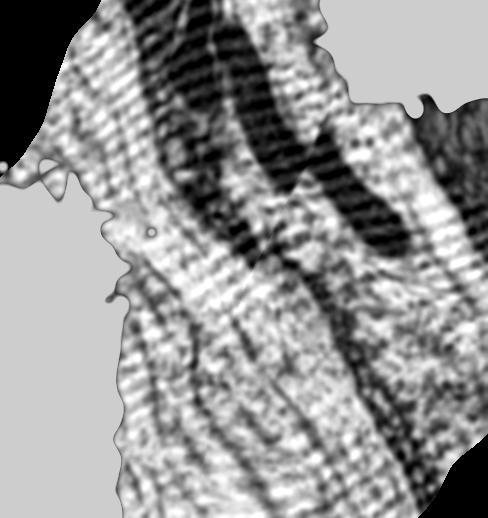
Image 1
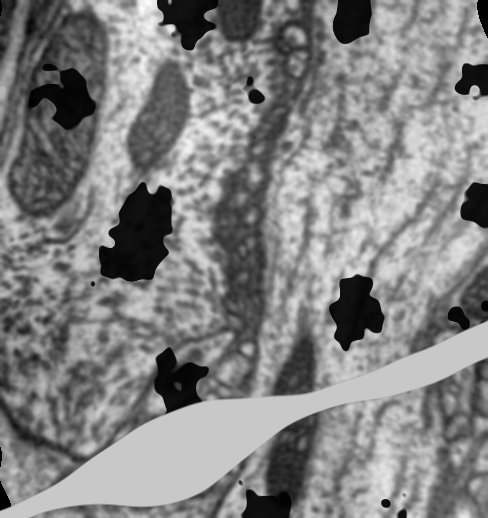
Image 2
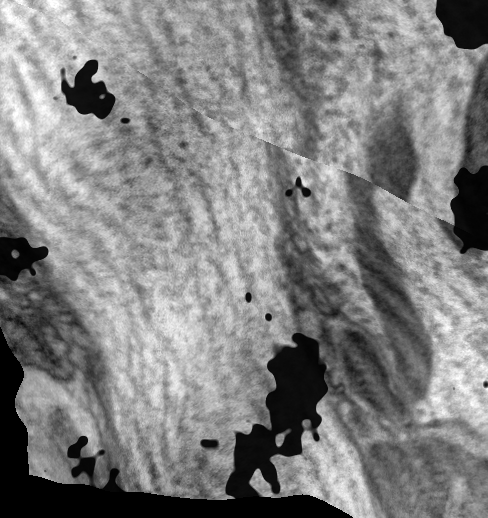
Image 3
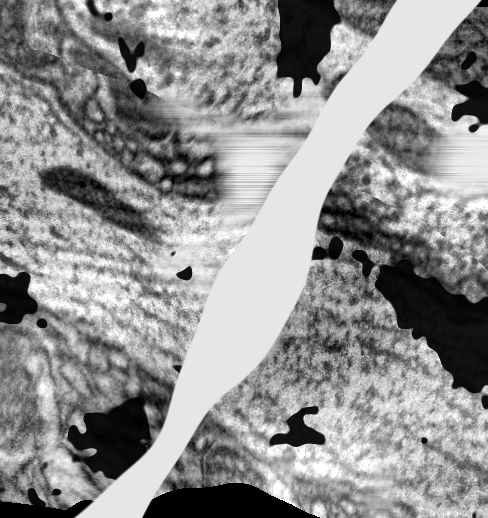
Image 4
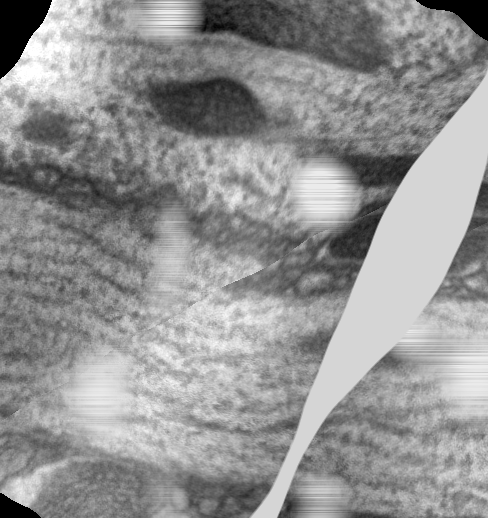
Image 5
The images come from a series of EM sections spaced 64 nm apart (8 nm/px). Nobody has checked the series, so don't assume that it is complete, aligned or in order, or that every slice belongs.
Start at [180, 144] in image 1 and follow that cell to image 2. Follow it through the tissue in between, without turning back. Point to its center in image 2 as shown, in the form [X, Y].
[232, 375]

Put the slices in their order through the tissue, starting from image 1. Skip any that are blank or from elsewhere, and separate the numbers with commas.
1, 3, 5, 4, 2

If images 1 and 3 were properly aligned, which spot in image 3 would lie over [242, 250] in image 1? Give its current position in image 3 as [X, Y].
[285, 209]

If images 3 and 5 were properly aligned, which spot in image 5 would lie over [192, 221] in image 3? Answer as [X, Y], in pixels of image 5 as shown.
[164, 360]

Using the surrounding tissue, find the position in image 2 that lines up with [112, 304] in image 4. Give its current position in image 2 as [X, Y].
[407, 414]

